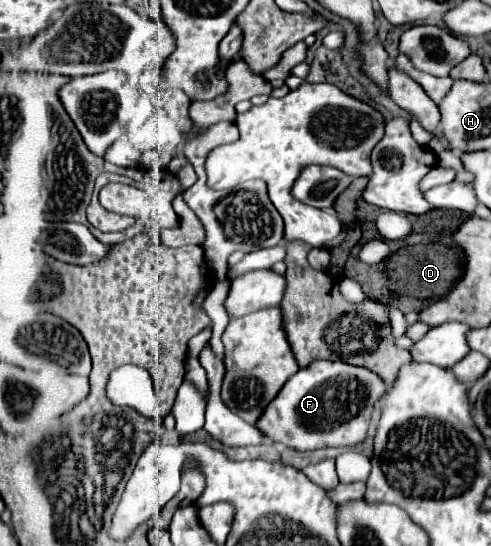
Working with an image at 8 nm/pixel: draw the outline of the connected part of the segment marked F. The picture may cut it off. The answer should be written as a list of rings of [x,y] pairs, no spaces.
[[[314,361],[286,381],[278,397],[264,409],[262,419],[256,421],[256,427],[270,441],[284,443],[296,451],[354,447],[364,441],[368,415],[384,391],[384,381],[364,367],[354,367],[342,361]]]

